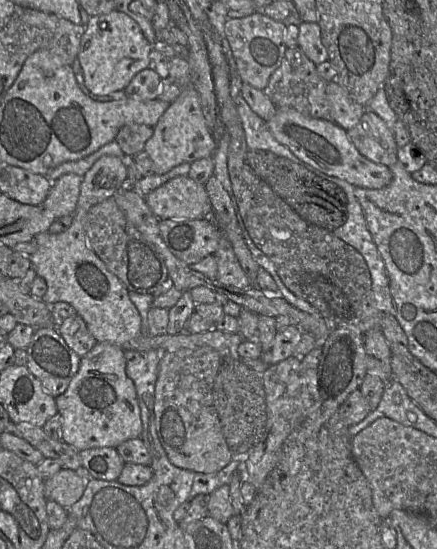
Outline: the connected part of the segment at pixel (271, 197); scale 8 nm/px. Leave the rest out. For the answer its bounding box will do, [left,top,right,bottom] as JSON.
[220,99,382,334]

